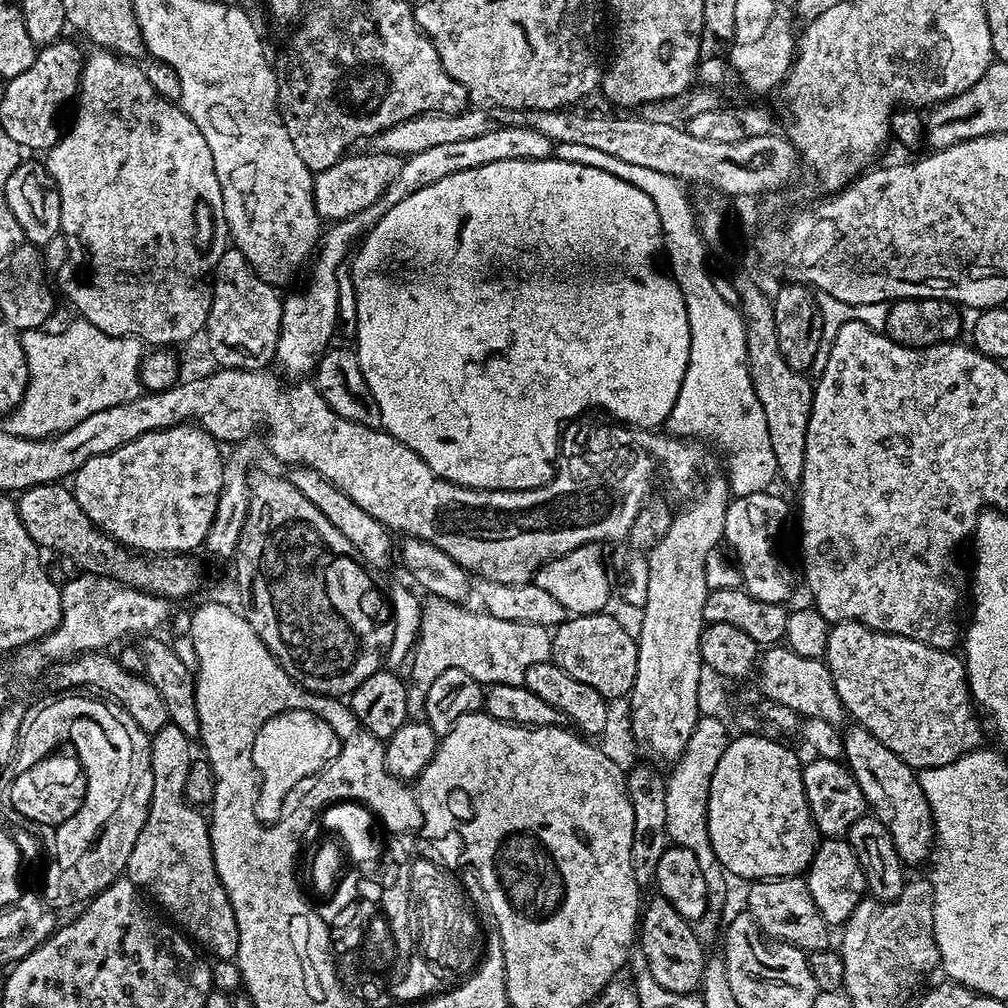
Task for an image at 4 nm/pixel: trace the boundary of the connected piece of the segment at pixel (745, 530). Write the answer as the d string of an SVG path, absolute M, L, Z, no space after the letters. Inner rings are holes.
M775 491L759 492L735 497L728 505L726 512L726 522L724 523L724 540L730 544L730 549L735 556L743 576L743 588L754 598L762 602L774 602L784 604L792 596L792 580L788 577L788 568L784 565L784 560L780 557L780 552L776 549L776 535L780 532L780 524L776 520L784 520L788 516L788 504L780 496L775 496Z

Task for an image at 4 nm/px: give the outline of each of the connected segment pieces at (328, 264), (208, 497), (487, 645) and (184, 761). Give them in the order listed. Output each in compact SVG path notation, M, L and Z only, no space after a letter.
M502 126L486 130L486 134L475 138L459 139L458 142L430 146L430 150L422 150L422 154L414 154L404 160L402 170L398 170L398 178L386 186L384 193L366 210L358 210L345 220L329 223L323 229L314 252L312 264L312 281L305 286L304 292L296 292L293 296L285 295L282 300L282 322L276 347L277 365L281 364L292 378L304 378L313 371L317 360L328 351L333 343L332 335L336 332L336 319L340 316L340 267L353 255L354 245L380 221L380 219L402 198L438 182L442 178L450 178L450 174L458 174L462 170L470 170L478 166L490 166L490 162L503 160L546 160L553 155L554 143L546 134L538 134L538 130L530 130L526 126Z
M177 422L172 428L163 428L150 434L142 434L142 438L134 438L134 442L126 442L118 450L110 454L102 454L98 458L90 458L86 466L82 466L74 473L74 491L78 506L82 506L84 513L93 520L107 536L111 536L117 544L123 544L125 548L131 548L133 552L141 554L188 554L192 548L200 548L208 537L210 526L214 522L214 514L218 506L220 491L224 485L224 465L226 463L225 453L220 453L221 445L203 428L191 422Z
M425 595L421 603L421 626L416 644L411 652L413 672L407 678L408 686L408 718L409 721L423 721L426 710L426 694L430 694L430 686L438 674L445 670L466 670L470 678L479 684L523 684L526 670L538 662L546 662L552 658L552 632L542 625L531 625L530 622L502 621L494 618L484 610L466 612L464 607L450 600L437 596Z
M171 722L162 730L151 733L150 739L150 770L154 774L152 805L146 826L142 826L142 834L138 834L138 842L134 842L134 850L130 850L127 879L153 901L156 899L169 912L167 915L209 957L235 960L238 954L238 922L234 918L234 906L230 906L230 898L214 866L210 824L199 807L184 799L186 774L190 774L194 759L193 741Z

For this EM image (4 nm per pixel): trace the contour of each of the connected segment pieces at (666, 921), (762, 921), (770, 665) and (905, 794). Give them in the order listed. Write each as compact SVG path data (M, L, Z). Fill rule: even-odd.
M656 894L653 897L653 900L649 904L647 901L643 905L638 917L638 948L644 951L645 962L643 963L653 976L657 986L665 993L688 992L684 994L692 994L690 992L694 990L696 992L701 987L706 961L706 953L704 954L705 945L702 943L697 929L693 927L689 920L682 918L682 914L678 914L678 910L674 910L674 906L670 906L670 902L666 902L664 896Z
M803 875L779 876L776 880L758 880L751 885L748 892L746 911L754 918L760 931L773 941L792 944L803 948L805 953L829 947L828 932L830 926L822 918L814 898L810 898L807 879Z
M784 644L771 645L759 659L757 678L758 688L762 692L760 694L764 698L788 706L801 717L822 719L835 726L845 723L843 720L846 720L846 713L825 661L803 658Z
M853 723L852 728L845 727L844 757L848 769L854 774L858 786L862 786L862 794L866 798L871 815L878 817L882 826L890 830L890 838L894 838L894 846L905 865L920 864L929 859L934 848L934 829L932 811L922 794L922 786L917 769L911 768L894 750L882 746L874 734L861 724Z

